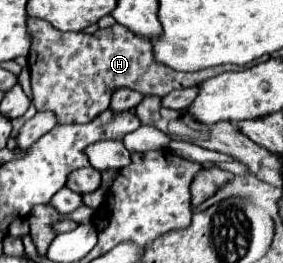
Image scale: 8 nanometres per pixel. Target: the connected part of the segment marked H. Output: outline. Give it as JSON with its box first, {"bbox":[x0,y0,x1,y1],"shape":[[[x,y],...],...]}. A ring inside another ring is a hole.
{"bbox":[27,18,227,124],"shape":[[[29,18],[27,30],[33,34],[29,52],[33,104],[37,110],[55,112],[59,124],[85,124],[93,120],[109,108],[111,94],[119,86],[139,90],[143,96],[167,96],[171,90],[201,84],[227,70],[227,66],[205,68],[195,74],[169,70],[169,66],[155,60],[153,46],[147,40],[131,34],[121,24],[113,24],[89,36],[85,32],[61,32],[45,20]]]}

